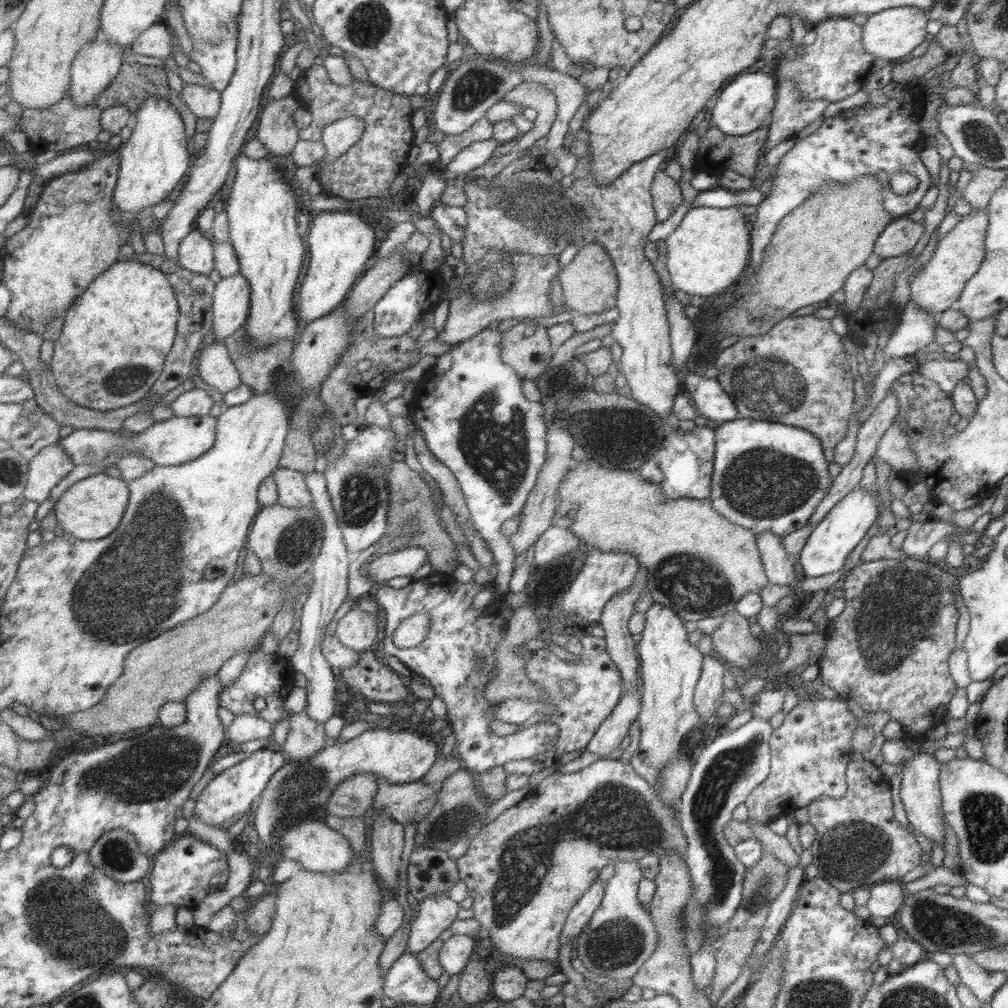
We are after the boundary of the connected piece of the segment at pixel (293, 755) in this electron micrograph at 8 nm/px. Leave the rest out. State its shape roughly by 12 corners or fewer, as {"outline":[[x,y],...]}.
{"outline":[[303,711],[289,714],[282,749],[303,762],[327,744],[323,724]]}

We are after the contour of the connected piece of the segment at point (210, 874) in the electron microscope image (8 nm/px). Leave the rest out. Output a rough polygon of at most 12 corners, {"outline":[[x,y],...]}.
{"outline":[[192,835],[152,862],[153,910],[226,889],[229,856]]}

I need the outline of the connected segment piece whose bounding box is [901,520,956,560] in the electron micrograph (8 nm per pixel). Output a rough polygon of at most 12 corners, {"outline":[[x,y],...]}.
{"outline":[[944,521],[912,522],[902,551],[921,560],[929,548],[955,531]]}

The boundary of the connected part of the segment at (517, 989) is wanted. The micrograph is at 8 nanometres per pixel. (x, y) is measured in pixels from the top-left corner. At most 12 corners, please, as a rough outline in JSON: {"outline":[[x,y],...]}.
{"outline":[[514,965],[496,969],[491,992],[502,1001],[523,997],[528,978]]}

